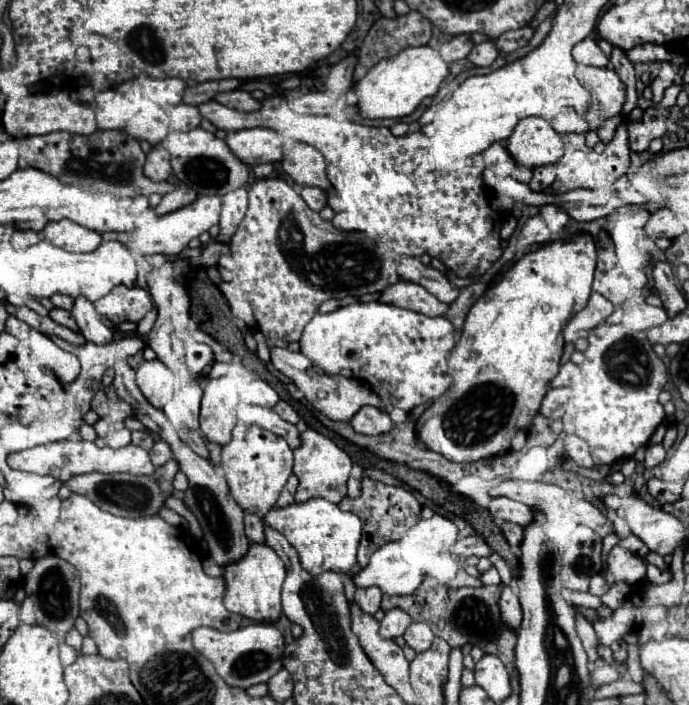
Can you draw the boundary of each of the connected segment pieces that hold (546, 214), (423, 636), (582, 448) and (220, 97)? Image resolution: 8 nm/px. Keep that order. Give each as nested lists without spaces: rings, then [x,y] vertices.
[[[546,204],[540,208],[540,216],[544,218],[544,222],[548,224],[550,232],[560,232],[564,228],[564,224],[570,220],[570,216],[566,214],[564,208],[556,206],[556,204]]]
[[[412,622],[410,628],[406,628],[404,632],[404,640],[414,652],[424,652],[426,648],[430,648],[434,640],[434,632],[426,622]]]
[[[576,434],[566,436],[566,456],[572,458],[582,468],[596,468],[588,444],[582,438],[578,438]]]
[[[232,90],[232,92],[222,92],[222,94],[216,94],[214,96],[216,102],[222,102],[224,106],[228,108],[234,108],[234,110],[242,110],[242,112],[252,112],[254,108],[258,108],[258,100],[254,100],[248,92],[242,92],[242,90]]]

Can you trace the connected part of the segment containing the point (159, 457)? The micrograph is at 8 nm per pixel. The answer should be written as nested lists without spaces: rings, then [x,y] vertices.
[[[158,440],[158,442],[154,444],[154,448],[150,450],[150,456],[152,456],[152,462],[154,462],[156,466],[162,466],[164,462],[168,462],[168,460],[172,458],[172,450],[170,450],[170,446],[168,446],[164,440]]]

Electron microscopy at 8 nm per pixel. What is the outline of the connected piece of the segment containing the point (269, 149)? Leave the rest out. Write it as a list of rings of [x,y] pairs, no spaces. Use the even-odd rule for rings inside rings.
[[[246,128],[228,132],[226,144],[248,166],[262,162],[280,162],[284,156],[282,138],[270,128]]]

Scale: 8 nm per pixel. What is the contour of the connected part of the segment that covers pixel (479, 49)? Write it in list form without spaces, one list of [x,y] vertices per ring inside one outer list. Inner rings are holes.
[[[488,40],[488,42],[482,42],[482,44],[476,44],[468,56],[468,60],[474,64],[474,66],[490,66],[496,56],[498,56],[498,48],[494,44],[494,40]]]

